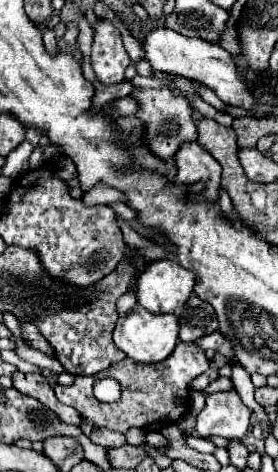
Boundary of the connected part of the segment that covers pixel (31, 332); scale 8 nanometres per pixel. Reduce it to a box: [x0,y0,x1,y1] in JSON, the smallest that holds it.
[22,323,54,357]

